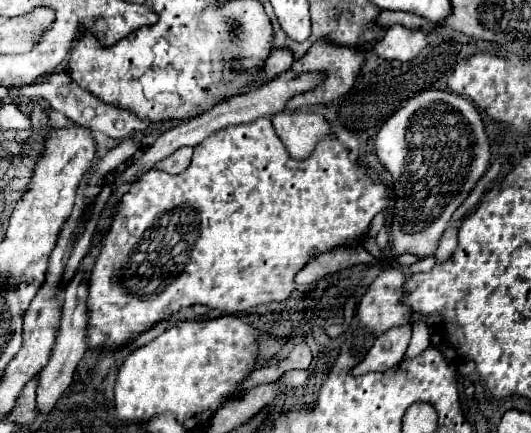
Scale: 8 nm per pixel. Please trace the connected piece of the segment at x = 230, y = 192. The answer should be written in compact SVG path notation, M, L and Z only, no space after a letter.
M260 117L246 125L230 125L226 129L220 129L212 133L204 143L194 147L192 163L186 171L180 175L168 175L160 169L150 169L136 181L130 191L120 199L118 213L112 221L112 227L106 235L106 241L102 245L102 253L94 263L94 271L90 277L90 297L88 297L88 309L90 309L90 333L88 333L88 345L90 347L120 347L132 339L134 333L142 333L144 329L152 327L156 321L166 319L164 315L176 313L180 307L190 307L194 303L206 305L208 309L220 309L222 313L240 313L248 311L260 303L268 301L284 301L294 289L294 275L310 261L312 249L318 253L326 253L346 241L352 241L354 237L360 237L364 229L370 225L370 221L386 207L386 187L382 183L372 181L358 163L352 163L348 157L348 149L334 137L324 139L318 143L314 153L304 161L294 161L286 147L282 145L280 137L276 135L270 119Z

